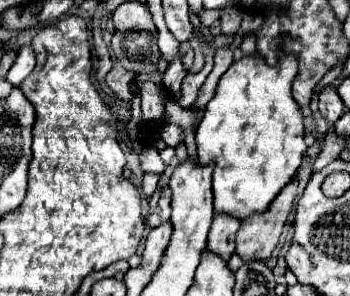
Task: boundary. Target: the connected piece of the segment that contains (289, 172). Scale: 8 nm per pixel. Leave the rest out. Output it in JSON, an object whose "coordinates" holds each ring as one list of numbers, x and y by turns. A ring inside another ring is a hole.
{"coordinates":[[279,52,279,64,267,66,261,56,245,56,239,62,233,62,229,70,221,76,213,100,207,104,205,116,197,128,197,152,199,164,215,164,213,168,213,196,215,212,227,214,239,220,245,220,253,214,267,212,277,194,293,180,307,144,303,140,303,116,299,104,291,96,291,84,297,74,295,56,285,56]]}

